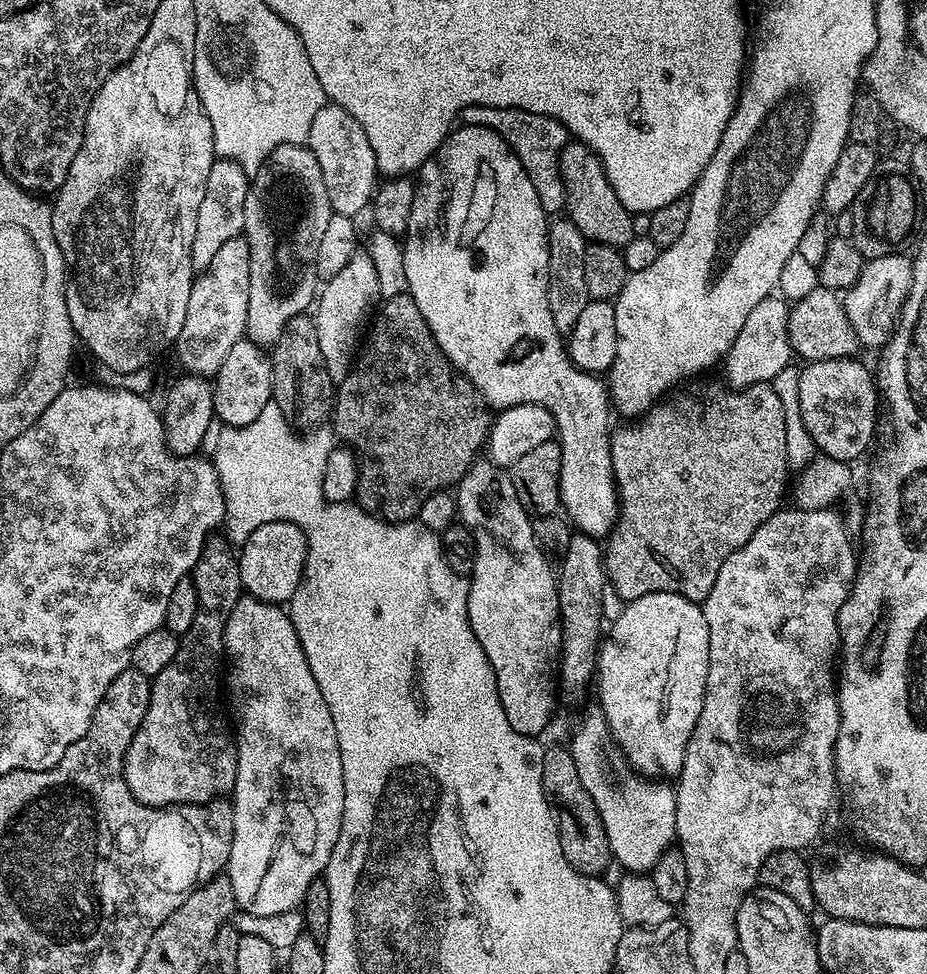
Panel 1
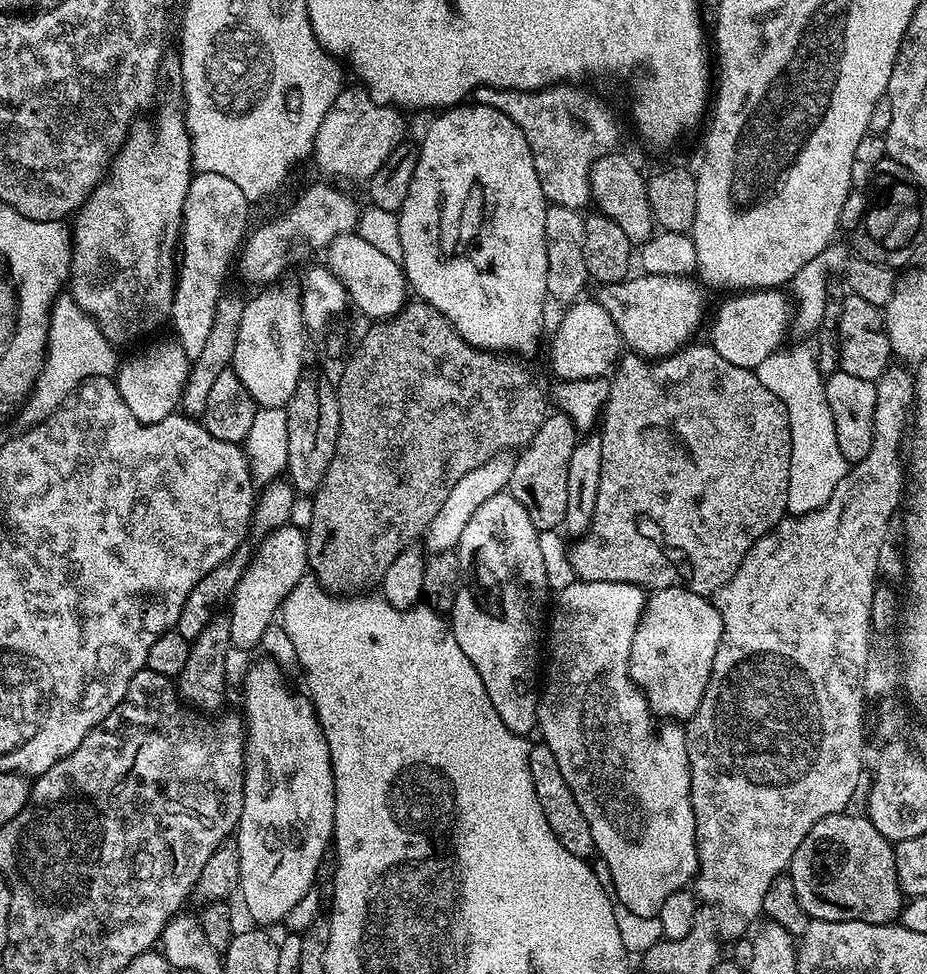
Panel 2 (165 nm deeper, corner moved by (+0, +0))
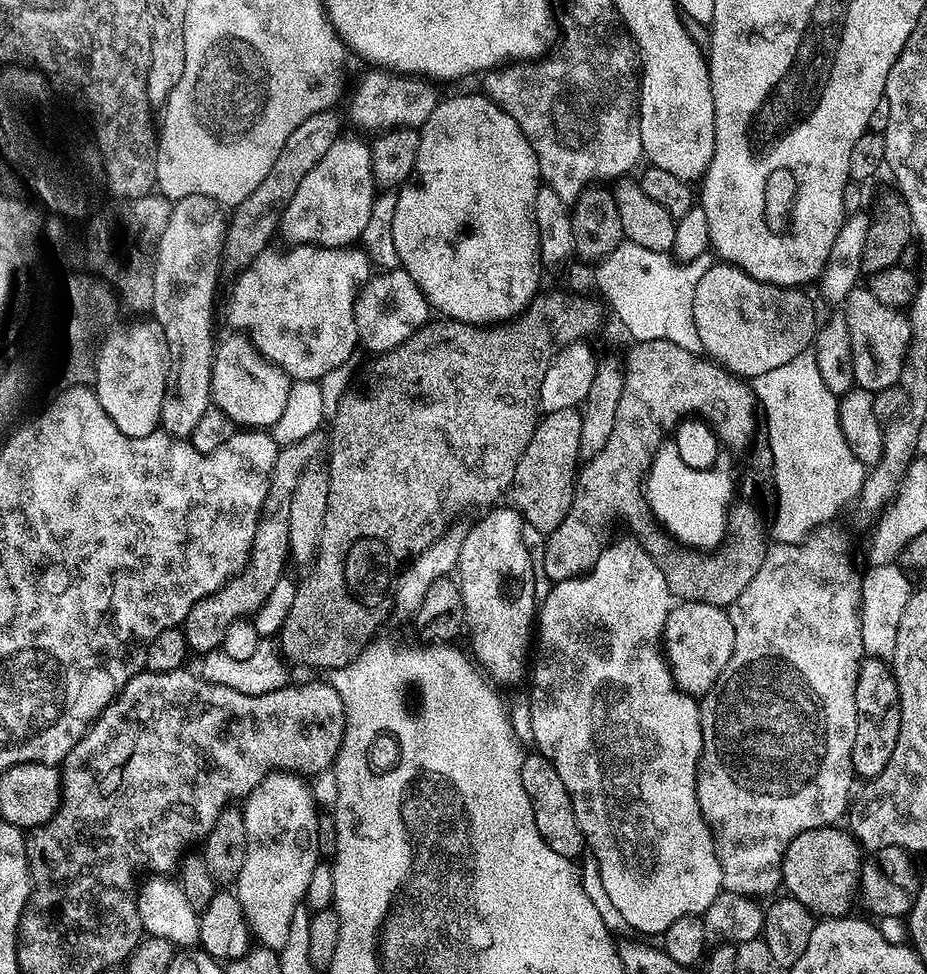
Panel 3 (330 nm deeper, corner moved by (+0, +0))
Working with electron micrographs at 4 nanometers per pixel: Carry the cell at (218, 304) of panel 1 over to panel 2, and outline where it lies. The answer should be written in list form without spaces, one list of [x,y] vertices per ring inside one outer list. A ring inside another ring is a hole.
[[[320,183],[324,184],[310,185],[285,216],[278,217],[273,224],[262,225],[256,233],[253,231],[245,239],[238,256],[238,268],[240,264],[242,279],[249,280],[252,284],[260,284],[263,280],[277,281],[274,279],[288,264],[288,255],[292,252],[292,240],[312,240],[314,247],[324,250],[331,240],[357,227],[361,209],[356,208],[355,198],[347,196],[343,192],[345,189],[335,183]]]

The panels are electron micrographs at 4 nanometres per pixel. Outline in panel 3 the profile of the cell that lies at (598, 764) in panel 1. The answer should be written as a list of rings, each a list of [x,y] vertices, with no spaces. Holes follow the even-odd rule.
[[[639,539],[636,540],[616,540],[613,544],[605,543],[601,547],[598,558],[594,562],[592,568],[579,576],[571,576],[568,580],[563,580],[552,585],[549,596],[539,605],[538,608],[538,644],[540,640],[540,657],[533,659],[530,664],[530,676],[532,672],[532,700],[527,701],[530,710],[530,722],[534,726],[534,738],[532,744],[535,751],[539,755],[550,760],[553,766],[558,770],[559,777],[562,778],[563,785],[570,796],[570,802],[574,806],[574,818],[578,818],[578,826],[584,835],[584,843],[587,851],[597,860],[599,873],[602,878],[603,889],[606,890],[607,897],[614,902],[615,909],[622,914],[628,923],[629,929],[636,934],[644,934],[640,932],[656,932],[662,934],[670,926],[674,926],[674,922],[678,922],[678,918],[683,916],[700,916],[710,906],[710,902],[714,902],[714,898],[718,898],[718,894],[724,888],[722,882],[722,866],[718,862],[718,854],[716,853],[716,840],[712,836],[712,832],[708,829],[708,823],[704,820],[702,810],[698,806],[698,794],[696,793],[696,767],[700,761],[700,751],[702,750],[702,726],[700,725],[700,706],[693,697],[686,695],[672,677],[672,669],[669,668],[667,659],[662,651],[661,644],[664,638],[664,627],[666,626],[666,618],[671,614],[674,607],[674,597],[668,579],[664,577],[664,571],[660,569],[660,565],[656,563],[654,557],[644,549],[643,543]]]

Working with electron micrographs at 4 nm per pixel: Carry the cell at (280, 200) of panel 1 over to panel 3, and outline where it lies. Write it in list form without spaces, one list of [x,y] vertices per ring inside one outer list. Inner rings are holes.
[[[232,334],[216,345],[216,357],[212,359],[212,404],[220,408],[232,423],[241,429],[271,429],[278,422],[292,384],[288,375],[261,356],[246,336]]]

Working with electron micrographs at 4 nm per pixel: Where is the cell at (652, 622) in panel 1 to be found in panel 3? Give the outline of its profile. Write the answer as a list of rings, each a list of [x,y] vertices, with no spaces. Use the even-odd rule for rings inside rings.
[[[686,600],[677,603],[673,607],[671,614],[666,618],[662,651],[667,659],[669,668],[672,669],[674,682],[688,696],[702,698],[716,685],[718,674],[722,674],[722,670],[726,670],[726,662],[730,662],[733,650],[734,626],[730,626],[730,618],[727,611],[723,608]]]

